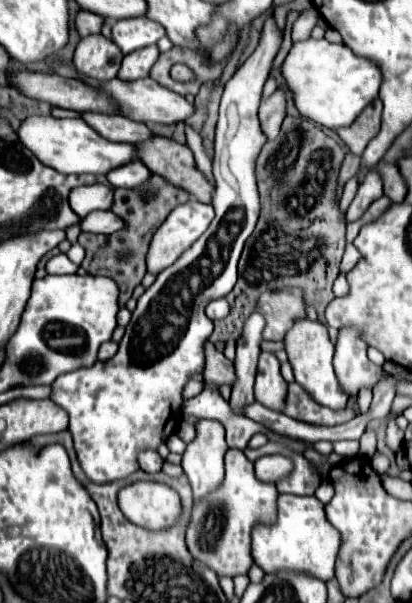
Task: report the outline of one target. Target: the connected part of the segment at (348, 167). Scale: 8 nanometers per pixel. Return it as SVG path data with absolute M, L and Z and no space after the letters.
M351 152L345 154L345 160L343 160L343 164L341 164L341 172L339 172L339 178L337 178L337 200L341 198L341 192L343 192L345 182L351 180L351 178L359 172L360 164L361 158L359 158L359 156L355 156L355 154L351 154Z

